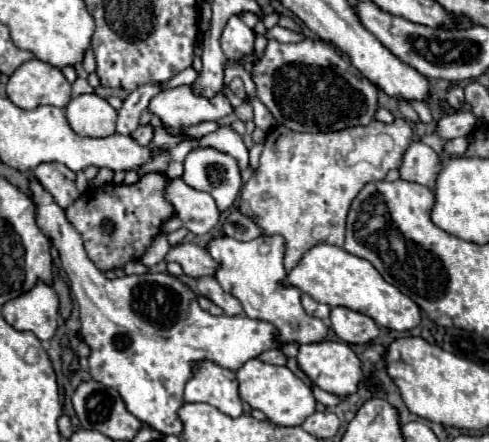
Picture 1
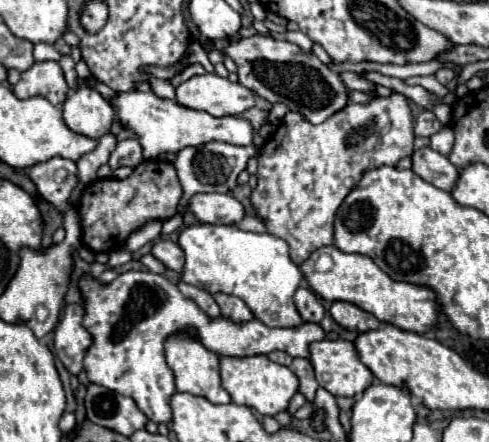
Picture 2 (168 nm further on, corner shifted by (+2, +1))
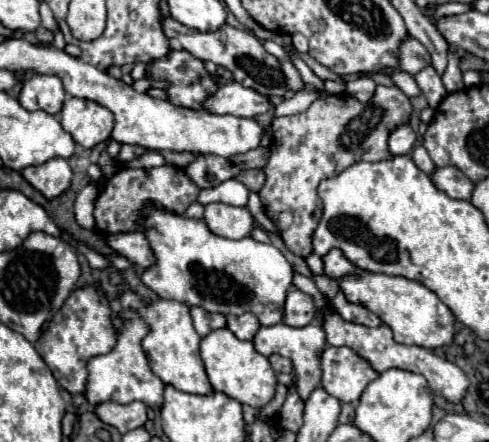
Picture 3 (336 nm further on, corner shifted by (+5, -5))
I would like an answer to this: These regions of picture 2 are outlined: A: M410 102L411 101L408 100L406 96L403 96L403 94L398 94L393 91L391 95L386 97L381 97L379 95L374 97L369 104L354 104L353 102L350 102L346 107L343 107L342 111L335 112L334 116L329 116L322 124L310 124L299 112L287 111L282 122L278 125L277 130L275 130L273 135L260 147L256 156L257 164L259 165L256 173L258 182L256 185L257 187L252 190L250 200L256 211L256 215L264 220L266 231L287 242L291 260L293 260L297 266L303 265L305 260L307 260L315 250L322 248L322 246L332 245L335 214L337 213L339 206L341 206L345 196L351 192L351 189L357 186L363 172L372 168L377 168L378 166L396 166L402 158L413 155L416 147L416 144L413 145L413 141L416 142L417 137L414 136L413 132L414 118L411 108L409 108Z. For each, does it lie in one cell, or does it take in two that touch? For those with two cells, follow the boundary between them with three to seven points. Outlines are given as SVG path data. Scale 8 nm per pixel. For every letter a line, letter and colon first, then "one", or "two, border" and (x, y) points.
A: one

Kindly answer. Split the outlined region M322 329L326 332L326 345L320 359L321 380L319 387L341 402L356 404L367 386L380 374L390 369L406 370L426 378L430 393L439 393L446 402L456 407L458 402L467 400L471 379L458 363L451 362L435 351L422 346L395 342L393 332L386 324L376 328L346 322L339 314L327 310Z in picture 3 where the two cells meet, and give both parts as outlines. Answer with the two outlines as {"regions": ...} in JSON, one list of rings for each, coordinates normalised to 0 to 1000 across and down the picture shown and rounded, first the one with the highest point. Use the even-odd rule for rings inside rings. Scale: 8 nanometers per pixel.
{"regions":[[[[673,701],[663,713],[665,726],[656,738],[667,751],[667,781],[718,787],[736,810],[748,814],[753,826],[775,848],[798,835],[861,846],[873,860],[879,889],[898,889],[926,921],[933,921],[937,910],[955,905],[963,857],[957,855],[957,848],[949,844],[949,835],[941,833],[937,821],[922,819],[906,805],[896,805],[890,794],[875,787],[808,774],[802,744],[785,731],[769,742],[751,742],[751,738],[708,729],[693,710],[679,708]]],[[[665,781],[654,812],[652,876],[697,910],[728,914],[751,873],[773,855],[748,814],[710,783]]]]}

